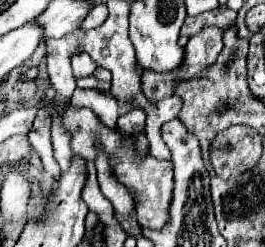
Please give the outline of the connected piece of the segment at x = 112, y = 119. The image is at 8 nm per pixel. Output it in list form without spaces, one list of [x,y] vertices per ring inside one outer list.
[[[76,88],[74,96],[72,96],[72,104],[74,106],[86,106],[86,108],[94,110],[106,126],[116,128],[116,120],[120,116],[120,106],[118,106],[114,96],[100,94],[96,90],[80,90],[80,88]]]

